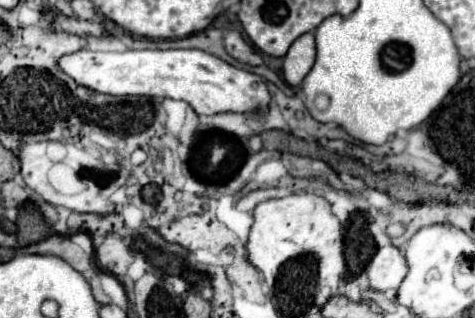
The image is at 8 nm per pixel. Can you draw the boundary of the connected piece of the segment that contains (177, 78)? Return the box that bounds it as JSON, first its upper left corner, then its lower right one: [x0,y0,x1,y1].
[58,49,270,115]

